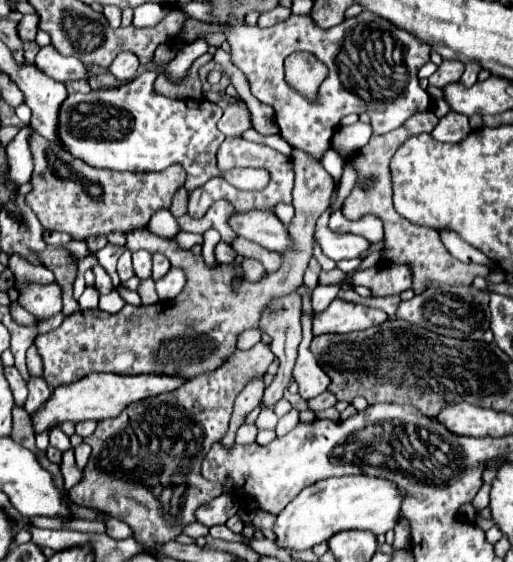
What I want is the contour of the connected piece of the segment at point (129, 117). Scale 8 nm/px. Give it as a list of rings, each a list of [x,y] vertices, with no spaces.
[[[145,71],[113,89],[69,95],[59,113],[63,149],[93,167],[115,171],[163,171],[171,165],[181,165],[187,171],[187,191],[201,187],[216,176],[222,176],[243,191],[261,191],[269,185],[267,169],[234,168],[229,173],[217,169],[215,153],[225,139],[217,129],[223,113],[217,103],[205,99],[169,99],[155,93],[155,79],[157,71]]]

